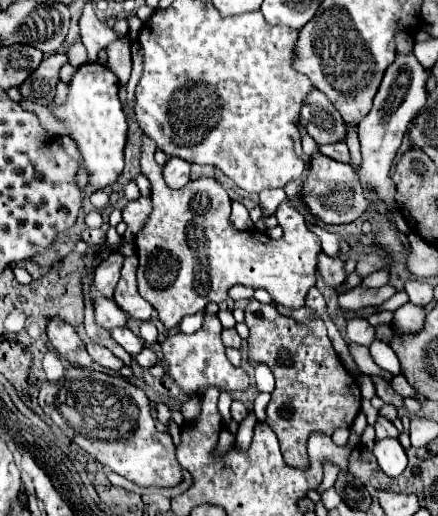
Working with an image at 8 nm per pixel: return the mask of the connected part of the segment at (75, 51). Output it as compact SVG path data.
M78 41L68 49L68 57L70 57L70 65L74 67L82 67L88 63L88 55L86 55L86 47Z

